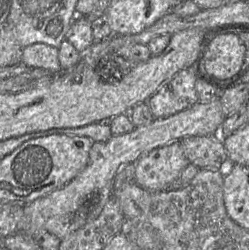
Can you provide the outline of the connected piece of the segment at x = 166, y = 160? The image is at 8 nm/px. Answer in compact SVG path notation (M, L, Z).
M180 141L153 149L135 166L134 182L148 191L166 191L189 164Z

